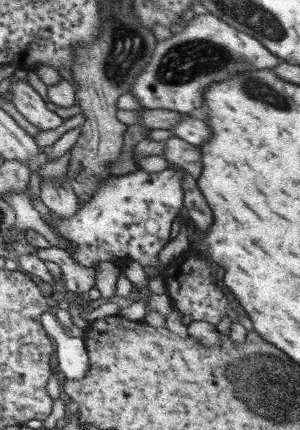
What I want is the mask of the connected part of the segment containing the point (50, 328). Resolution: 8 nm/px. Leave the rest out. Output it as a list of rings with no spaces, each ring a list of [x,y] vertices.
[[[47,309],[42,314],[41,324],[49,338],[54,339],[55,352],[58,354],[59,376],[61,379],[78,380],[88,370],[88,357],[86,351],[81,349],[67,333],[67,330],[55,320],[53,309]]]

